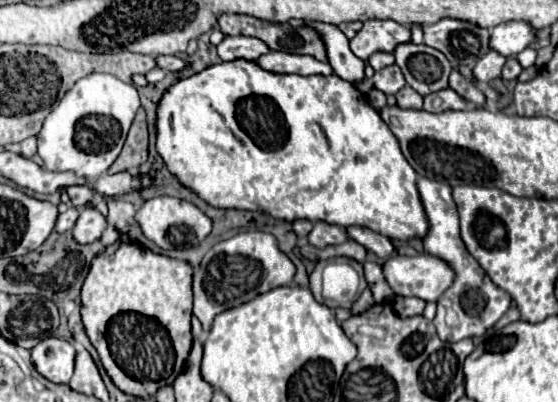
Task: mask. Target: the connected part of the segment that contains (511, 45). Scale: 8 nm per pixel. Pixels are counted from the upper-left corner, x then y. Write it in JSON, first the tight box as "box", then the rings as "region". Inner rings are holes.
{"box":[491,22,537,56],"region":[[[505,22],[491,30],[491,48],[503,56],[517,56],[521,50],[531,46],[537,40],[537,30],[531,24]]]}

